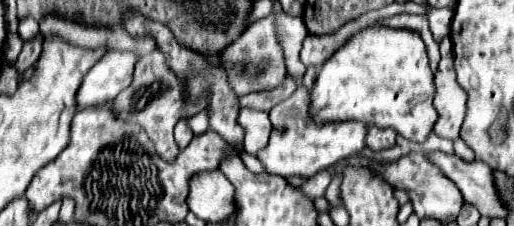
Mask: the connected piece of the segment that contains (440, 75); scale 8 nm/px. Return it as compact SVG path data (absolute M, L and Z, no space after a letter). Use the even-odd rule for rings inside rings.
M451 37L441 39L441 63L435 73L435 101L433 107L439 113L439 119L435 121L435 135L455 139L459 137L459 127L465 117L465 101L467 95L459 87L455 79L455 69L453 69L453 43Z

